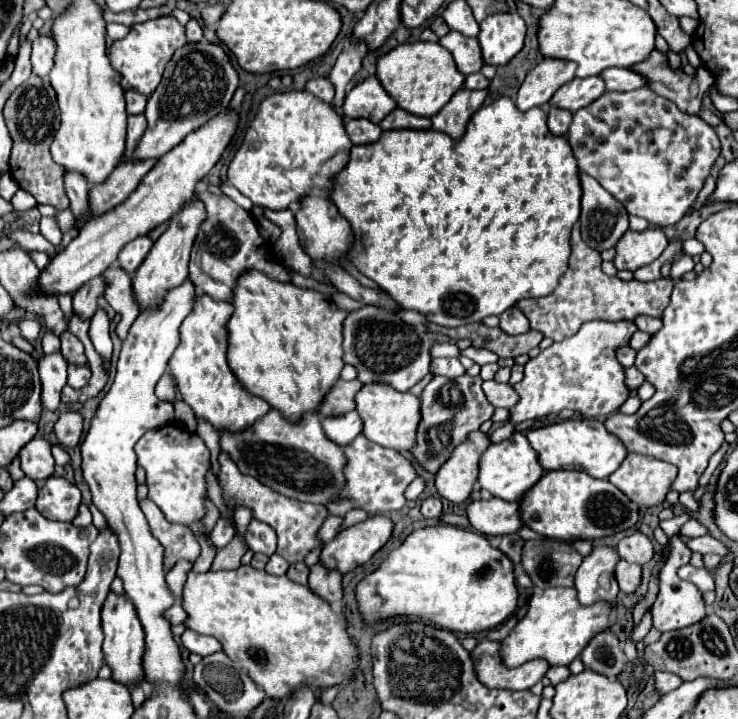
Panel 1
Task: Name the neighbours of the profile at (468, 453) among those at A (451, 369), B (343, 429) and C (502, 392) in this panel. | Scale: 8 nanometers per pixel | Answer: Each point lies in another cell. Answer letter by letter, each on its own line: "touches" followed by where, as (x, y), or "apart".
A: apart
B: apart
C: apart

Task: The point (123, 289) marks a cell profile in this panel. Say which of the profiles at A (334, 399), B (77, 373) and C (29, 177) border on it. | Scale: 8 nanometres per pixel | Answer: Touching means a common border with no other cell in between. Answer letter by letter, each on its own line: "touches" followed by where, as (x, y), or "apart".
A: apart
B: apart
C: apart

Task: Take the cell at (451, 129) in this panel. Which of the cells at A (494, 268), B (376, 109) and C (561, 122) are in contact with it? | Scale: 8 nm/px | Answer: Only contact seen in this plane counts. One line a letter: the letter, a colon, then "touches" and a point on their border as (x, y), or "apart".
A: touches (465, 131)
B: apart
C: apart

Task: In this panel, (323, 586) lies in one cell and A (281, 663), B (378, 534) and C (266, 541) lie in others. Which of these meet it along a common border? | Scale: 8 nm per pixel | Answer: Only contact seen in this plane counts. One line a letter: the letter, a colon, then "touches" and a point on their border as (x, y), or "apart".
A: touches (319, 596)
B: touches (330, 568)
C: apart

